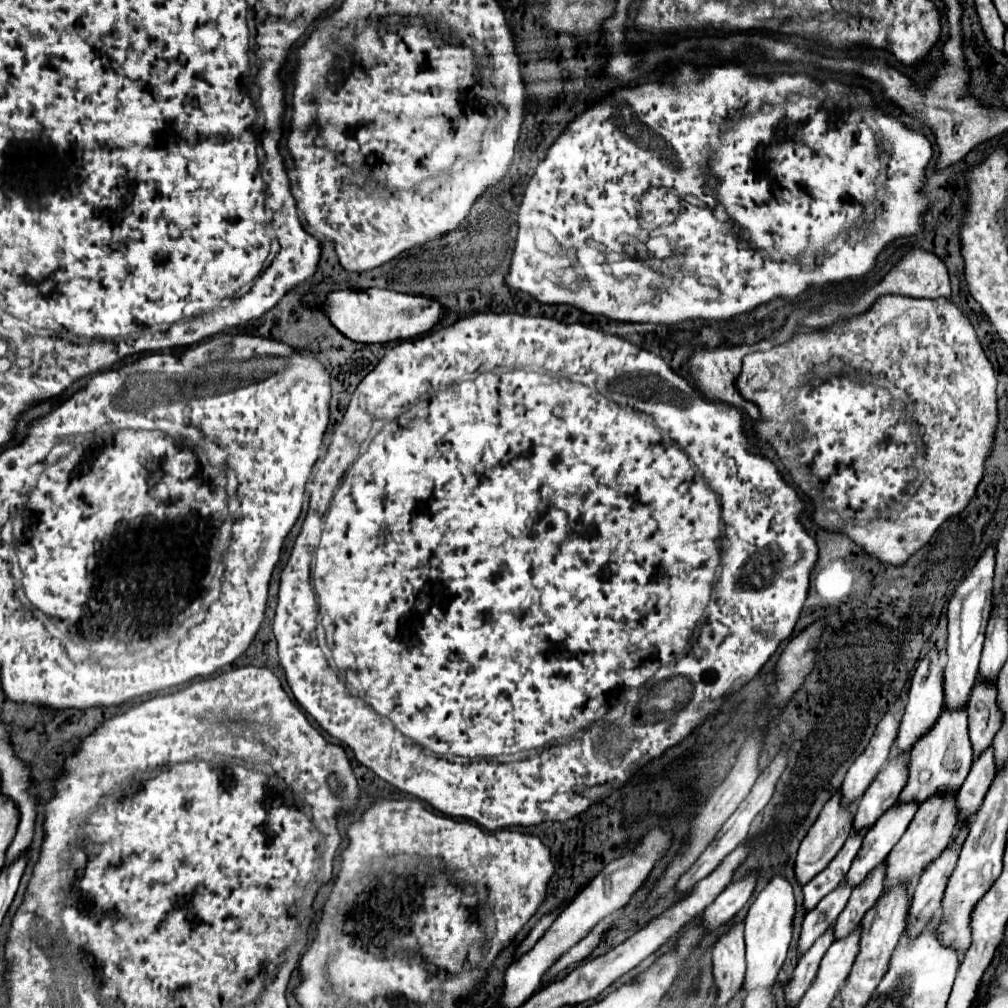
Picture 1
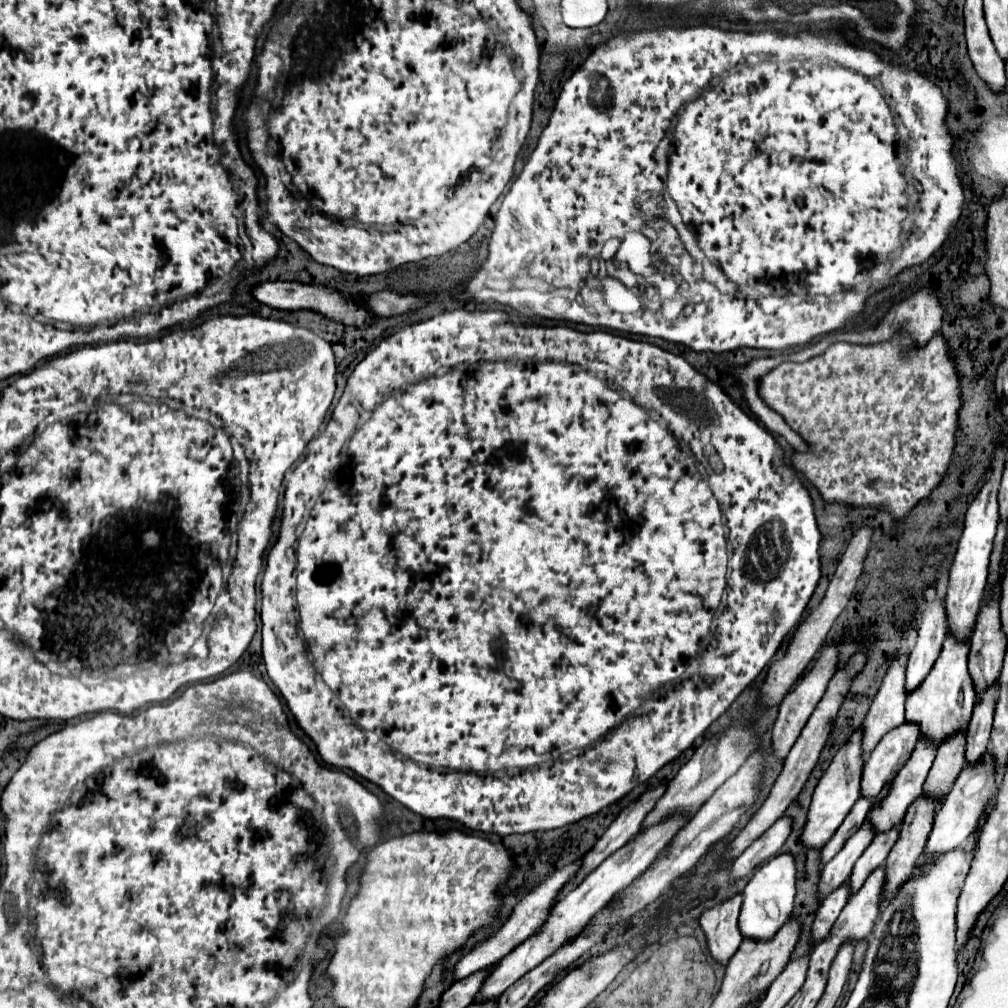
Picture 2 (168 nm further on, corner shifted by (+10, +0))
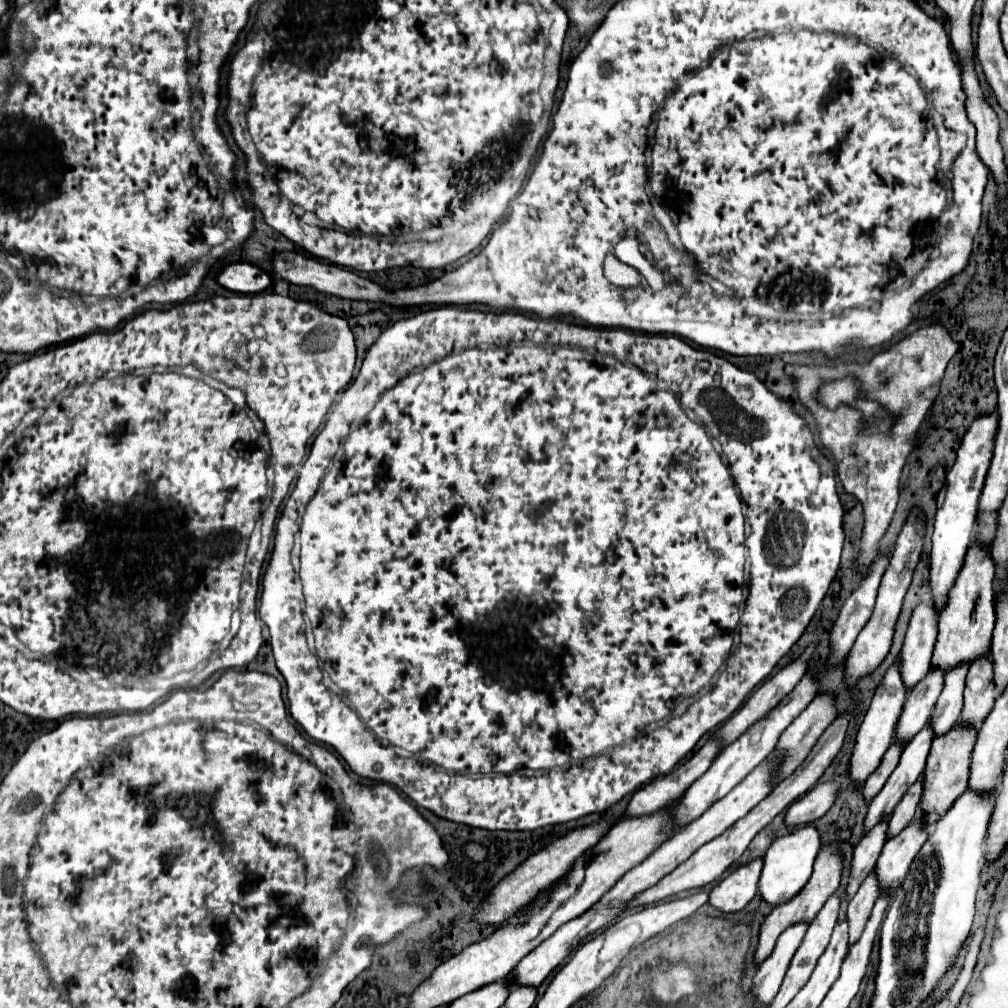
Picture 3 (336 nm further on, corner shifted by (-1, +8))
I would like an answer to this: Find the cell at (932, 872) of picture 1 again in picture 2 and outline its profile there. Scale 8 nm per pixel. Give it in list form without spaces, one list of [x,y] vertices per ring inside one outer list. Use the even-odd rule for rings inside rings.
[[[986,754],[982,762],[978,762],[974,766],[964,766],[958,780],[954,782],[952,792],[946,796],[944,804],[936,812],[934,828],[932,828],[932,832],[928,836],[928,844],[926,844],[928,856],[940,856],[940,852],[950,852],[952,848],[962,846],[966,842],[966,838],[976,830],[976,824],[986,810],[986,804],[996,794],[996,780],[994,780],[992,764],[994,764],[992,756]]]

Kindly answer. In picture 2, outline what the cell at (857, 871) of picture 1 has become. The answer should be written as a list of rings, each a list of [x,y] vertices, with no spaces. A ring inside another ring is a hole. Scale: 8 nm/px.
[[[918,740],[910,760],[896,774],[896,780],[892,780],[892,788],[888,790],[888,796],[884,796],[884,804],[880,804],[876,812],[872,812],[876,836],[892,828],[892,824],[896,824],[896,828],[900,826],[900,820],[904,820],[904,812],[908,812],[908,804],[912,804],[912,800],[916,800],[916,796],[922,794],[922,784],[934,762],[934,756],[936,746]]]

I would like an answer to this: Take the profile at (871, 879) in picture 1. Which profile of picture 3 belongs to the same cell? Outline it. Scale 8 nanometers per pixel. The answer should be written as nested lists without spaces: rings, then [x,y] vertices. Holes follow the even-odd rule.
[[[919,776],[919,780],[915,784],[911,784],[911,788],[907,788],[903,798],[895,806],[891,820],[889,820],[889,836],[899,834],[911,822],[919,802],[921,802],[921,792],[923,792],[923,776]]]

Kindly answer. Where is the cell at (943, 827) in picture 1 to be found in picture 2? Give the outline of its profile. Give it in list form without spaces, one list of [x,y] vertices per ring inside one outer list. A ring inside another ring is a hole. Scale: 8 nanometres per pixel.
[[[958,734],[950,740],[946,740],[936,754],[936,760],[928,772],[928,780],[924,782],[924,790],[928,796],[948,796],[948,790],[952,790],[952,780],[960,774],[960,768],[964,768],[964,748],[966,748],[966,736]]]

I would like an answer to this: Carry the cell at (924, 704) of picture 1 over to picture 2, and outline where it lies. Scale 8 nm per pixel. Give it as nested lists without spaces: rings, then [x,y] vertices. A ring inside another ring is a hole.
[[[938,600],[928,602],[926,610],[922,612],[922,620],[918,626],[918,642],[908,656],[906,666],[906,692],[912,692],[920,686],[920,680],[928,676],[932,664],[936,664],[936,656],[940,656],[940,644],[944,644],[944,636],[948,632],[946,612]]]

